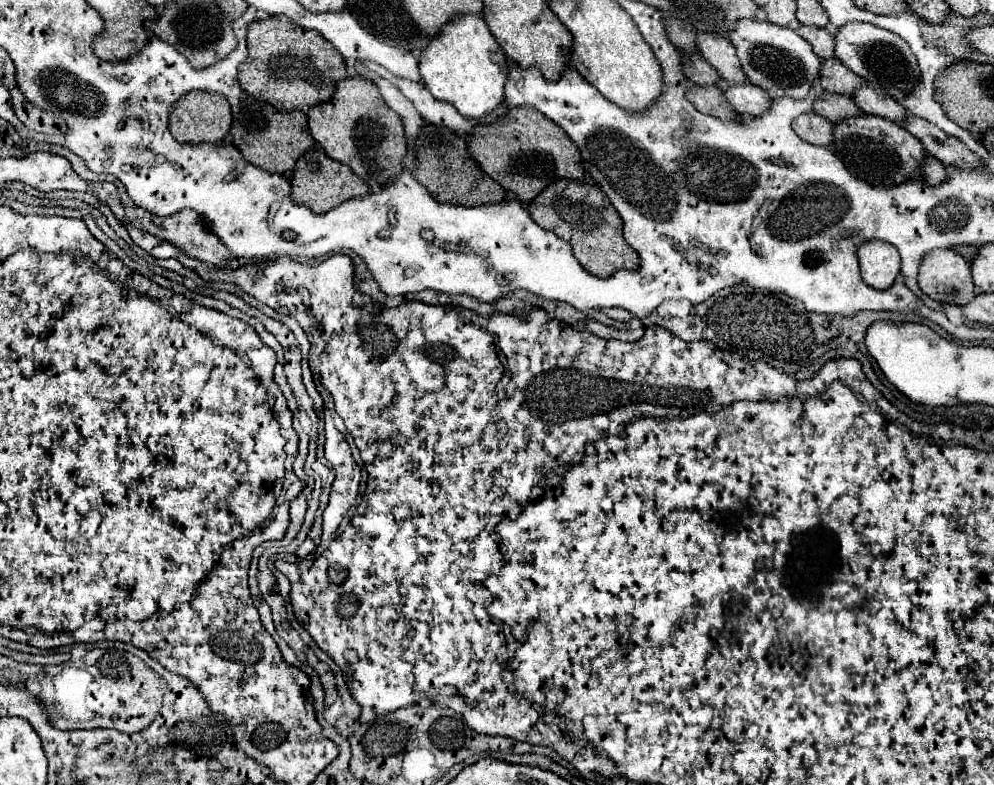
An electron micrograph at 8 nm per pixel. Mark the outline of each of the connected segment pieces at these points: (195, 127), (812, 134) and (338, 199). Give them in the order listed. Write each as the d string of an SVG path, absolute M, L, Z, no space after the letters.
M194 91L184 95L170 115L170 133L178 143L220 143L232 125L232 111L226 97L220 93Z
M806 113L798 119L794 119L794 131L798 133L798 137L802 137L804 141L812 143L812 145L832 145L834 141L834 123L826 121L824 117L816 115L816 113Z
M314 147L310 151L306 151L294 169L292 175L292 201L296 205L306 205L312 213L326 213L328 209L334 209L338 205L342 205L344 201L356 199L356 197L364 197L368 195L368 185L346 165L330 159L320 147Z

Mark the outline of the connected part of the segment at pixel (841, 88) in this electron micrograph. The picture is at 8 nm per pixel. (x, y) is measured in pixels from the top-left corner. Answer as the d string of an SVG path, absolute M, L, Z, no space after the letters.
M830 59L822 63L822 77L820 77L820 85L822 89L826 89L828 93L836 93L836 95L846 95L852 97L854 91L858 87L862 87L866 81L862 77L858 77L856 73L852 73L848 67L844 67L838 59Z

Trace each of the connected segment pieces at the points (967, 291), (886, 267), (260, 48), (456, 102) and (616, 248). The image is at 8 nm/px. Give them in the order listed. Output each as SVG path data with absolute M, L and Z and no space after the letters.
M934 249L926 253L920 265L918 285L938 303L968 305L976 297L970 265L952 249Z
M868 241L858 249L862 279L874 289L892 287L900 273L900 253L884 241Z
M286 17L254 21L248 29L248 59L240 69L240 87L282 111L302 109L330 101L336 85L348 77L342 55L318 31L308 31Z
M456 17L454 23L446 25L442 37L436 37L422 53L420 75L436 99L454 105L466 119L480 119L504 101L508 59L482 17Z
M556 181L530 203L528 211L540 227L554 231L560 239L568 241L580 265L592 275L606 279L620 269L634 271L640 267L638 253L622 237L622 219L618 211L610 205L608 197L596 185Z

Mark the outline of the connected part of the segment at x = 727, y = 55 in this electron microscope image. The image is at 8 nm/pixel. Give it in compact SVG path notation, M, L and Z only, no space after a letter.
M710 33L698 35L698 49L702 57L720 73L720 77L732 85L746 83L748 77L740 65L740 59L736 57L736 49L728 39L714 37Z

